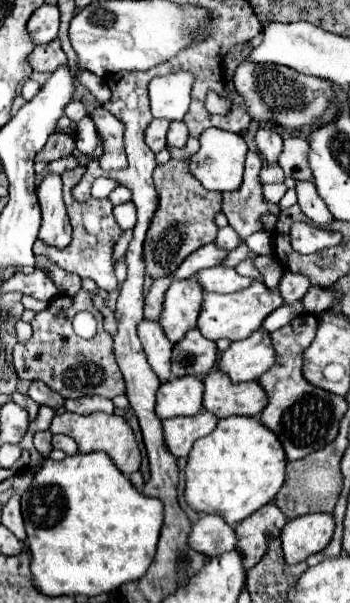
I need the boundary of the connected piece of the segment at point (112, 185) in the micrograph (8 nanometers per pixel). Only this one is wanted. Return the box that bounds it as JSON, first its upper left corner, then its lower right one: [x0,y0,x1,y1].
[92,177,118,197]

